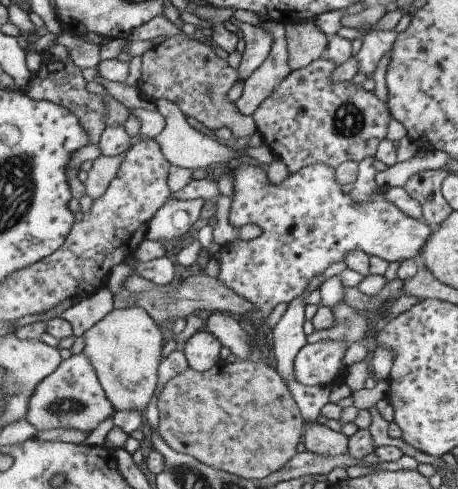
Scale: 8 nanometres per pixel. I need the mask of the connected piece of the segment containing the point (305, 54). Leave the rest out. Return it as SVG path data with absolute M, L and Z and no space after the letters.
M300 19L285 26L292 71L307 67L321 57L325 50L325 34L317 29L313 20Z

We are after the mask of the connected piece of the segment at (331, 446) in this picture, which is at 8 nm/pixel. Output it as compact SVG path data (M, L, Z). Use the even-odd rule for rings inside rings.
M316 421L307 422L307 424L302 424L302 426L305 428L305 432L303 432L303 446L305 447L305 451L331 457L345 455L347 453L348 438L341 434L341 432L329 430L327 426L321 426Z

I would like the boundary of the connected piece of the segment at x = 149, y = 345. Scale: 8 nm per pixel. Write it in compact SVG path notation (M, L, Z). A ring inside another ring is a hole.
M147 307L114 309L84 335L84 354L91 360L99 381L117 410L145 411L157 388L157 370L163 359L165 334Z

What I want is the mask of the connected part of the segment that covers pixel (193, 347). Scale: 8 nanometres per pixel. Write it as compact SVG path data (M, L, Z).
M197 331L184 346L184 354L192 369L206 372L221 363L223 344L213 333Z

